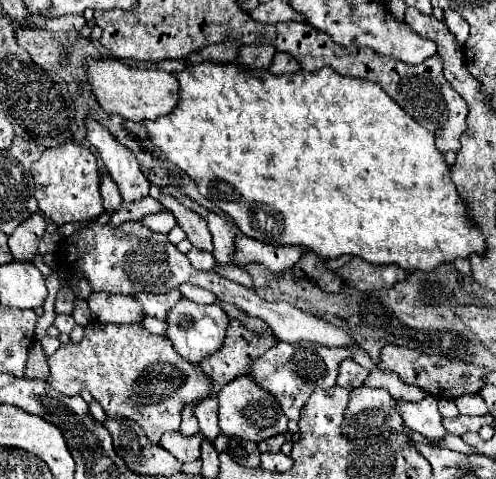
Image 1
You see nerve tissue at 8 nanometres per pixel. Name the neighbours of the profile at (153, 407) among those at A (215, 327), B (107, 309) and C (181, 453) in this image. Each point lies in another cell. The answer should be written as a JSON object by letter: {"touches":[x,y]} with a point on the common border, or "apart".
{"A":{"touches":[177,351]},"B":{"touches":[115,323]},"C":{"touches":[165,432]}}

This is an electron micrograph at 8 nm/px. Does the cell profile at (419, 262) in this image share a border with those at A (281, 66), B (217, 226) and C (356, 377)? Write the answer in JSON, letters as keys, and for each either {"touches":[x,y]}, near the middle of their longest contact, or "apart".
{"A":{"touches":[282,73]},"B":{"touches":[236,227]},"C":"apart"}

